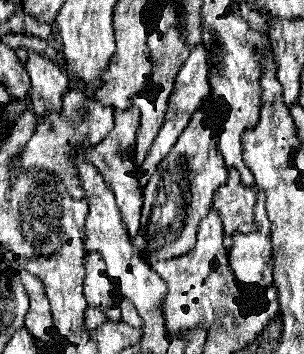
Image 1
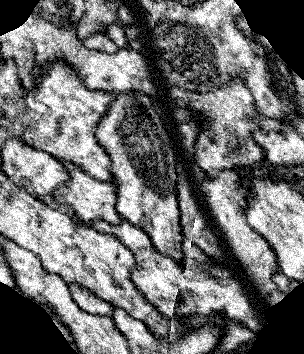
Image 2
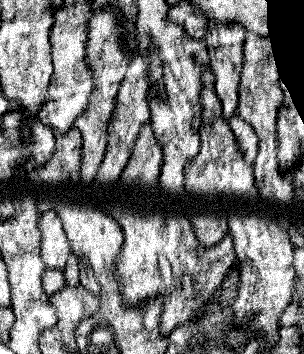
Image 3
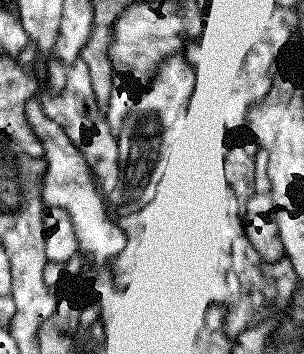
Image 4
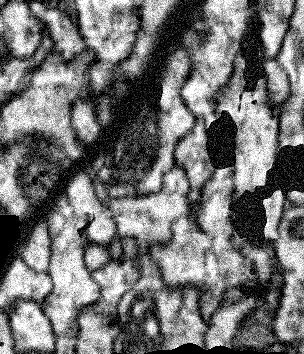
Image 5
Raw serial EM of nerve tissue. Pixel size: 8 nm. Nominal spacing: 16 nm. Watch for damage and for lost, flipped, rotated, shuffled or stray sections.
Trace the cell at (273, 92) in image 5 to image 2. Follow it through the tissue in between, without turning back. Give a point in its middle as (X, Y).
(88, 301)

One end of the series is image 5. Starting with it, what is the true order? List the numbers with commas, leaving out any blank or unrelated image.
5, 4, 3, 1, 2

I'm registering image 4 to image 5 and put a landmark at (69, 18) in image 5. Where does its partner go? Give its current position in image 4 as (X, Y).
(12, 14)

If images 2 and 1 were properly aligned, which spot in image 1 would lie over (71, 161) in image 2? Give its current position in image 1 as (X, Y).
(222, 244)

